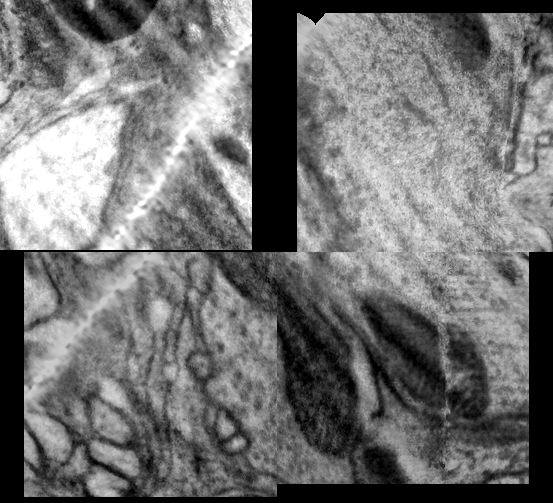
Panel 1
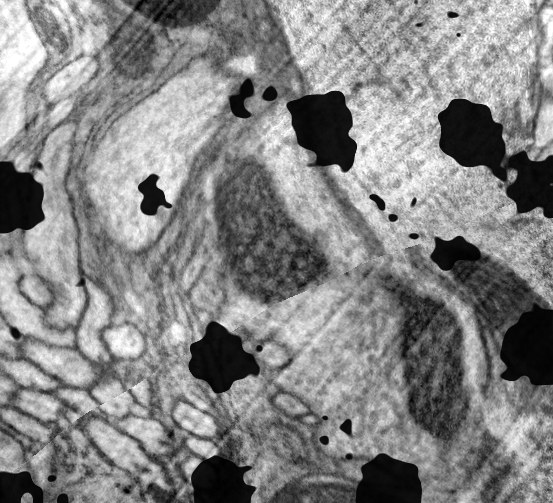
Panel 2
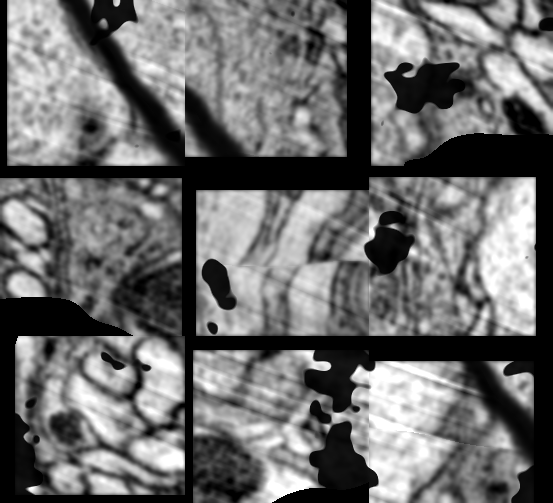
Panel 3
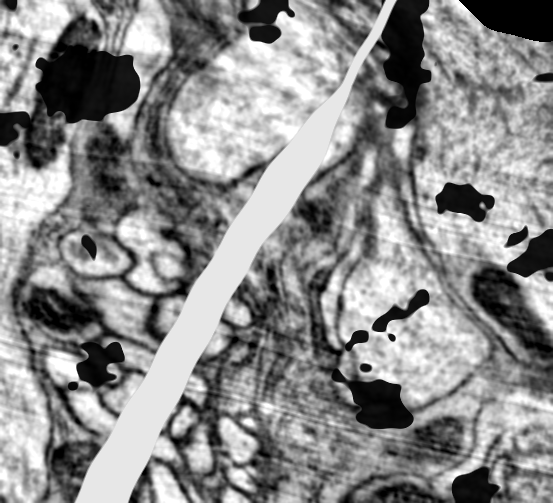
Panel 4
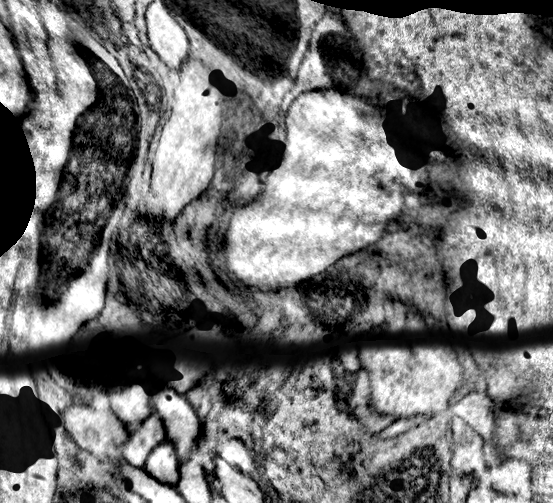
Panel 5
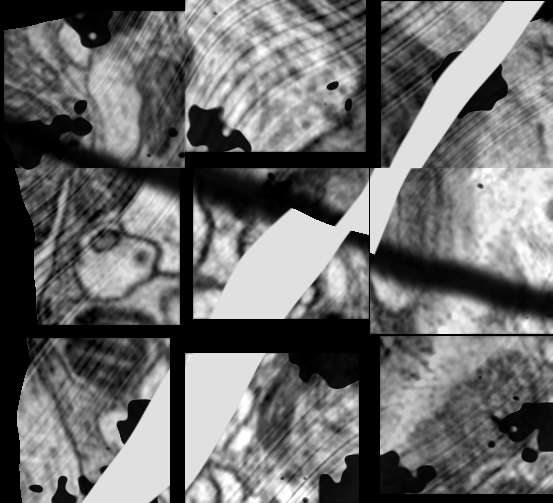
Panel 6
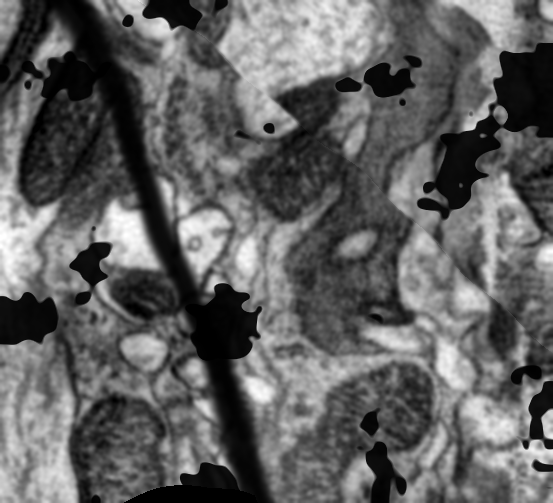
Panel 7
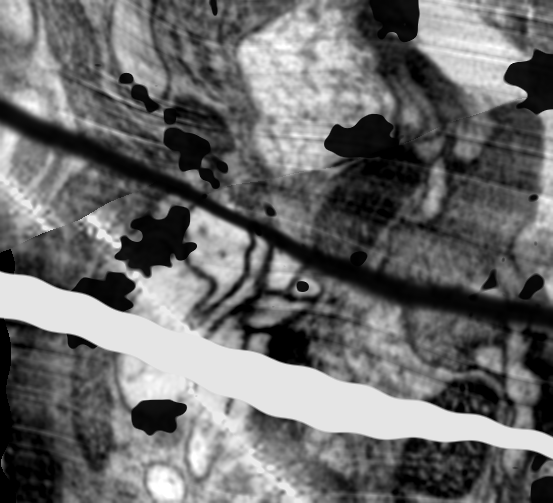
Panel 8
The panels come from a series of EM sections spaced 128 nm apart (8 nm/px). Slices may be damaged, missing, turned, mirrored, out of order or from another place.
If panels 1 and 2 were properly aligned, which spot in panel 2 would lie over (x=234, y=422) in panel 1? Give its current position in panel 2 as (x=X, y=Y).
(x=287, y=411)

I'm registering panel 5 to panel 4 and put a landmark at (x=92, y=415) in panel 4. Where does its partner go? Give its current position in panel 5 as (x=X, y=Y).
(x=95, y=463)

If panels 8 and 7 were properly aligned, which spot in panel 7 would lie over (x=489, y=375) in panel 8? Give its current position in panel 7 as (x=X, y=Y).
(x=426, y=359)

